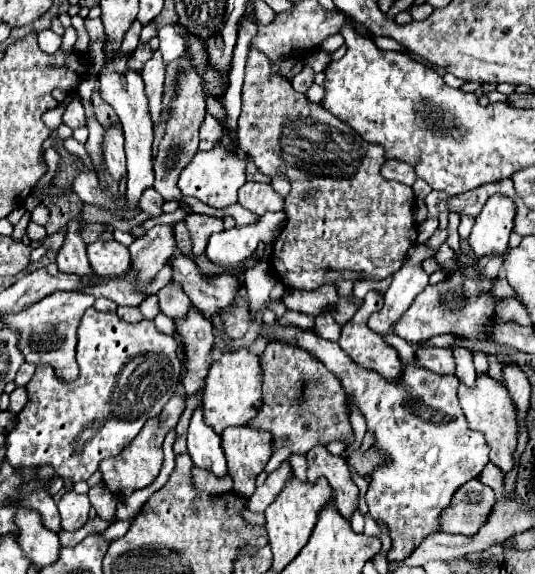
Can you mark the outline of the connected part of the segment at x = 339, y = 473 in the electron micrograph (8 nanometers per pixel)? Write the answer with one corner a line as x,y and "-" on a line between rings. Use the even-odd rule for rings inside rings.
319,444
311,448
305,456
307,456
307,480
315,482
317,476
325,476
337,500
337,510
341,510
341,514
349,518
357,508
359,490
349,476
345,458
331,454
327,450
327,444

